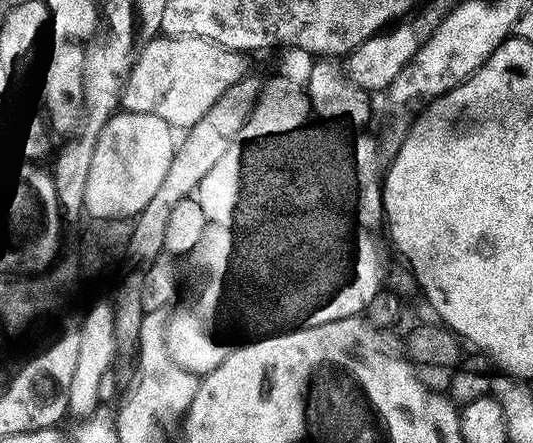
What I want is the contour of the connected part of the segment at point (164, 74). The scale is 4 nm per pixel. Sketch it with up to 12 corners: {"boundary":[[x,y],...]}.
{"boundary":[[158,35],[120,108],[184,131],[250,72],[202,37]]}

